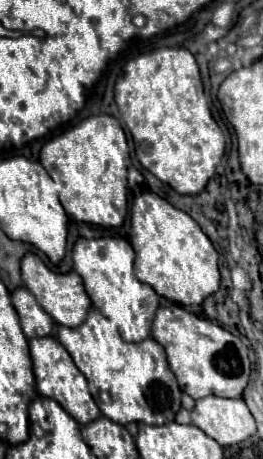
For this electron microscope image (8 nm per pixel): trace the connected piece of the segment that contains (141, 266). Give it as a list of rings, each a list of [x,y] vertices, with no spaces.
[[[143,191],[131,205],[129,241],[135,249],[135,275],[141,283],[151,285],[157,295],[189,307],[199,305],[219,289],[217,251],[201,227],[181,209],[153,191]]]

